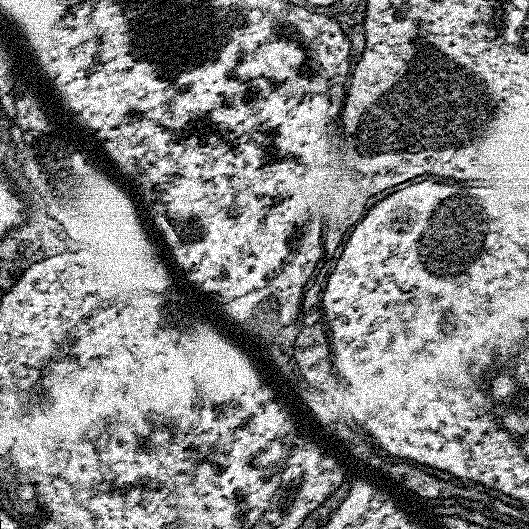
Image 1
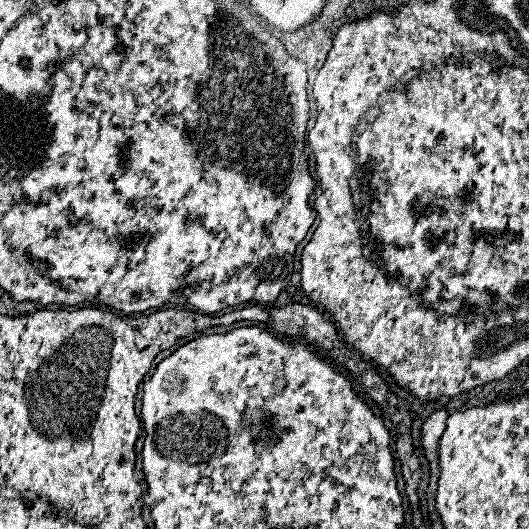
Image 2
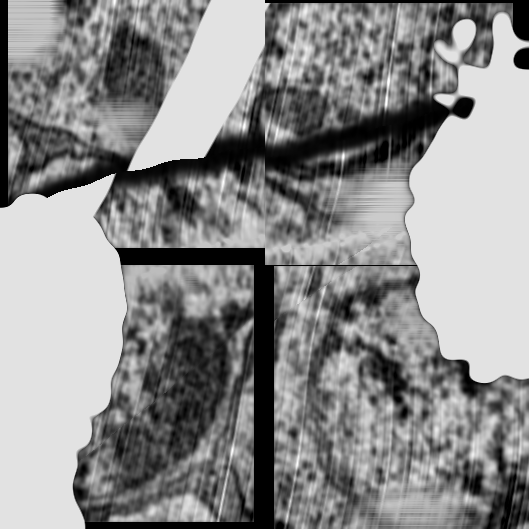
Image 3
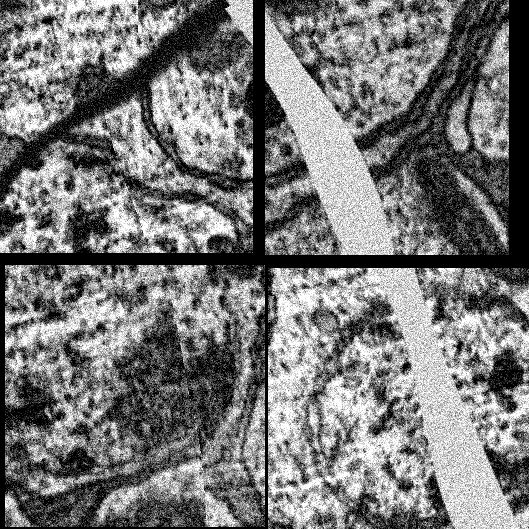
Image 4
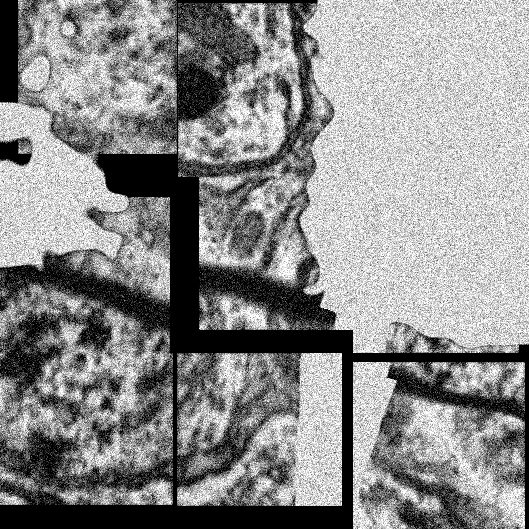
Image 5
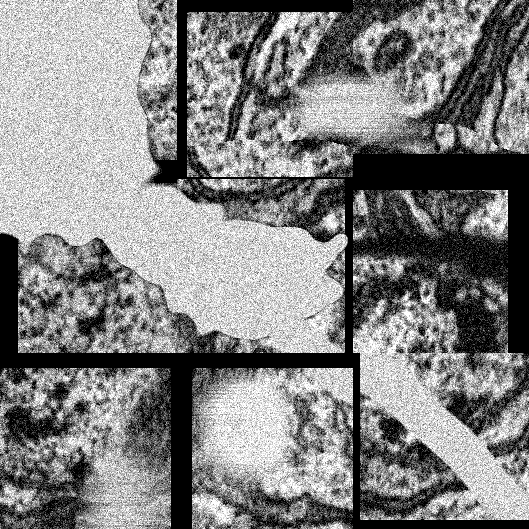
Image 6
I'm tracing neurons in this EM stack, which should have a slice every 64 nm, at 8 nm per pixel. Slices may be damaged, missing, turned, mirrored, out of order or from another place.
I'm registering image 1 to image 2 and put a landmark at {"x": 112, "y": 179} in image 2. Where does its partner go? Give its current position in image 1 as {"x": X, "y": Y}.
{"x": 211, "y": 128}

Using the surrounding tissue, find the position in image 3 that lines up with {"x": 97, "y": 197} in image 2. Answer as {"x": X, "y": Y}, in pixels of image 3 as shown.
{"x": 130, "y": 229}

